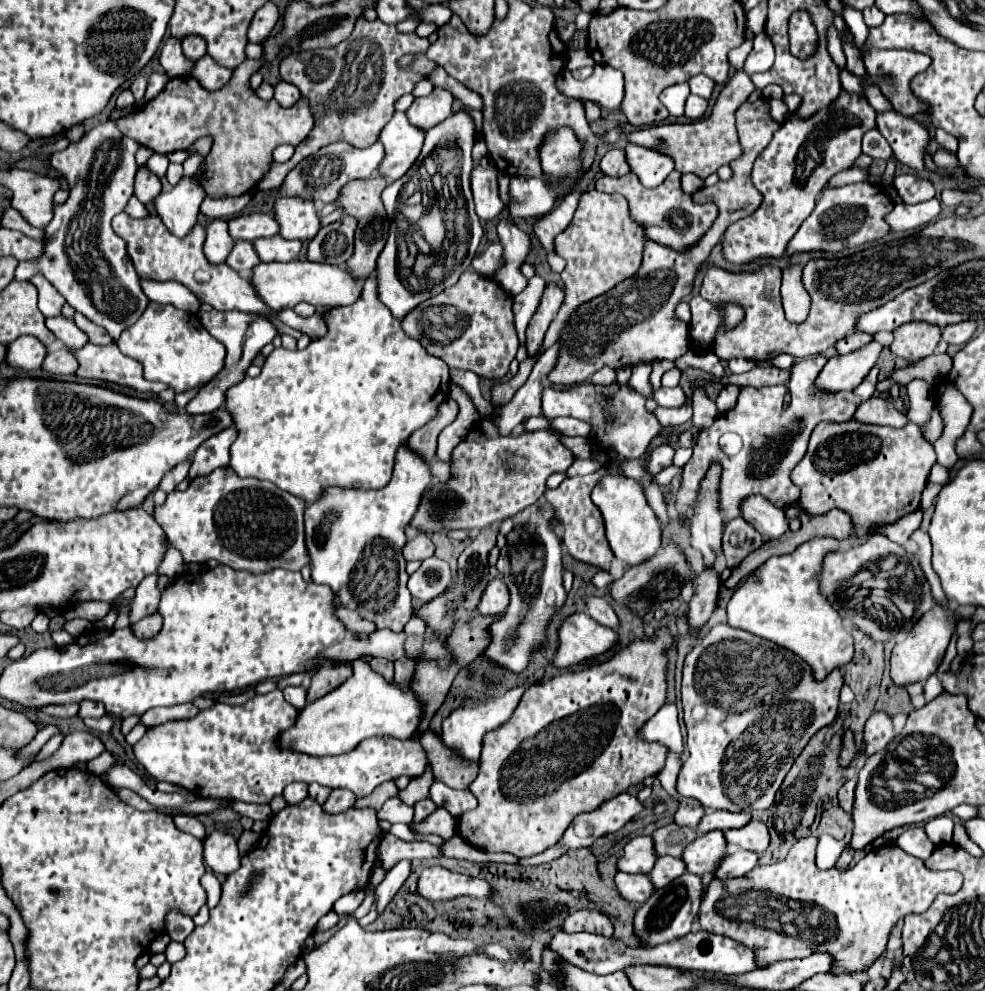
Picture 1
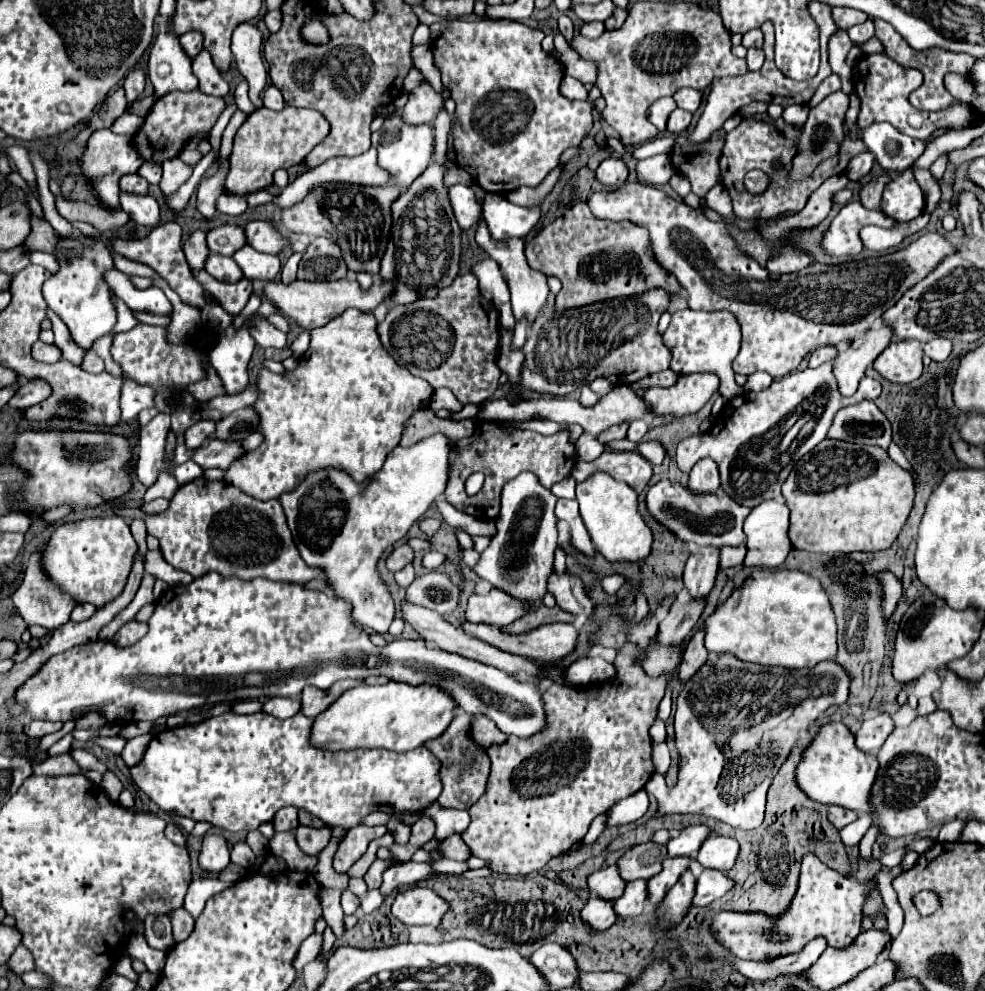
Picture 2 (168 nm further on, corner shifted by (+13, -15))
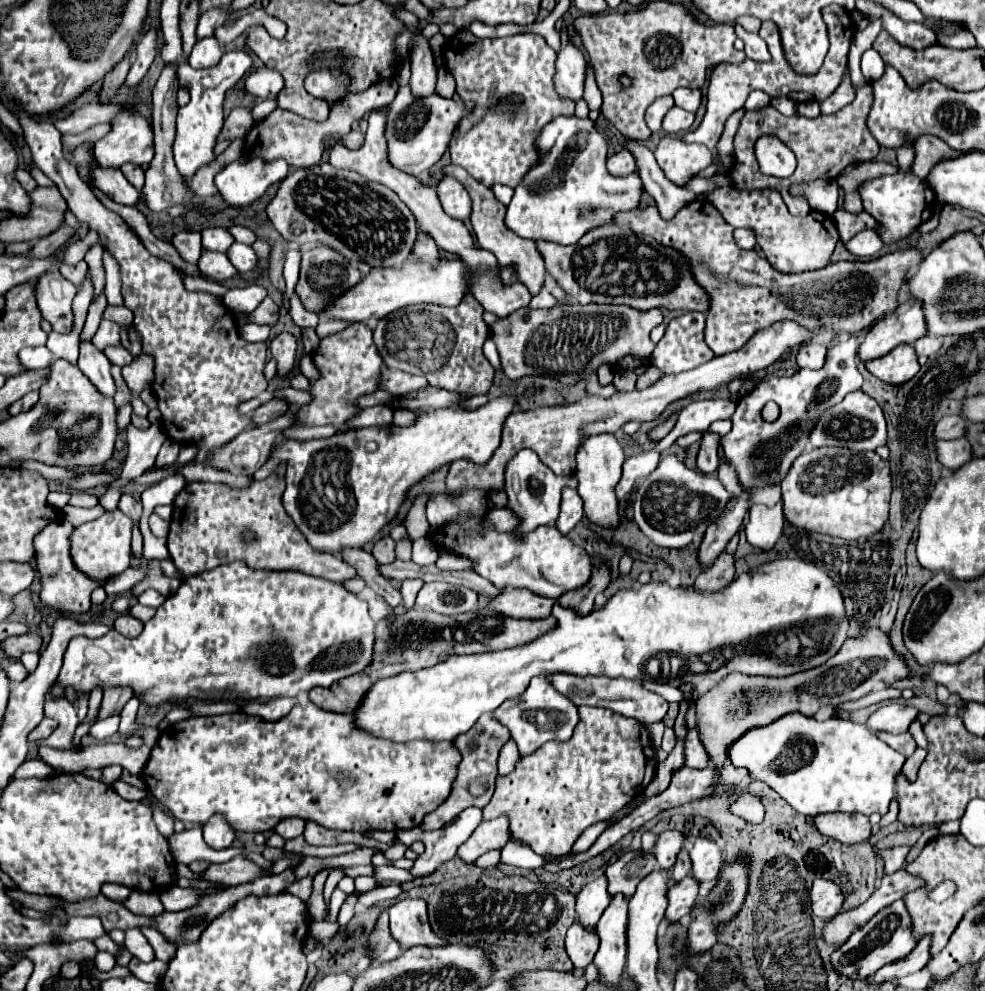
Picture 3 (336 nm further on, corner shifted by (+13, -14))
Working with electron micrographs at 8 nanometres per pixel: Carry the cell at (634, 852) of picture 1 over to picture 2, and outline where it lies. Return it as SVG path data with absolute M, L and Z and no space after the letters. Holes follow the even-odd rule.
M608 865L588 877L590 895L598 895L604 901L614 901L624 893L626 881L620 877L616 865Z

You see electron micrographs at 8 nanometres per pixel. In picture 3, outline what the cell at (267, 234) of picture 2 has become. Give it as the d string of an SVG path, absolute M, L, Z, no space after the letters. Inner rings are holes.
M232 226L230 232L232 232L236 242L242 242L242 244L254 244L256 242L254 232L250 228L246 228L246 226Z

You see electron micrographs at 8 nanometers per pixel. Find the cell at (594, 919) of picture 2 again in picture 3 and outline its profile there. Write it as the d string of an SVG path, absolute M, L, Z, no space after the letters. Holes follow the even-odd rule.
M578 920L568 928L568 934L566 934L566 952L570 956L570 960L574 962L574 968L576 970L584 970L596 950L598 950L598 934L596 934L596 928L586 928L582 926Z

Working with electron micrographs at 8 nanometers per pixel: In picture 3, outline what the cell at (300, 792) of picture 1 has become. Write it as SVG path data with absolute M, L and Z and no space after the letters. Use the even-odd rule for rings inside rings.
M296 816L294 818L284 818L284 820L280 820L276 824L274 832L280 834L284 840L296 838L296 836L300 836L304 832L304 820L302 818L296 818Z

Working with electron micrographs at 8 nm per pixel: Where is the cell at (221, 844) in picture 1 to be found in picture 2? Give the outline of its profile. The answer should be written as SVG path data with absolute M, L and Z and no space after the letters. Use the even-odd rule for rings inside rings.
M204 835L200 869L208 875L218 875L230 863L230 851L222 835Z

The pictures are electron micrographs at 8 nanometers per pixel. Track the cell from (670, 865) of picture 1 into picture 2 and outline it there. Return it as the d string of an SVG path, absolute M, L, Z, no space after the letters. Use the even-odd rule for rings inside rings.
M638 879L638 881L626 883L624 895L620 899L616 899L616 903L614 903L614 911L616 911L618 921L624 921L624 919L638 917L642 913L644 905L646 905L646 881Z

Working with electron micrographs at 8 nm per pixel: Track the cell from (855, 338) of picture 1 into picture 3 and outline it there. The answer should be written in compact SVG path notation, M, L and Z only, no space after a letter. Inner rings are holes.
M808 344L804 350L798 352L798 366L800 368L810 368L810 370L820 370L824 366L828 348L824 344Z

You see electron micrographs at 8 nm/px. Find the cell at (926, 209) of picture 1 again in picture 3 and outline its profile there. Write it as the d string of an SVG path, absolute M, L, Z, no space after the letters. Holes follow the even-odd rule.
M862 230L846 244L846 248L856 256L874 256L884 248L884 242L876 230Z

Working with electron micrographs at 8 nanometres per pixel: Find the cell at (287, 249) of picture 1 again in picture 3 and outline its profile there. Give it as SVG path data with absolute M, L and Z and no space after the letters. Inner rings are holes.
M238 242L232 244L228 250L228 258L240 274L252 272L258 266L258 256L256 256L254 248L246 246L246 244L238 244Z

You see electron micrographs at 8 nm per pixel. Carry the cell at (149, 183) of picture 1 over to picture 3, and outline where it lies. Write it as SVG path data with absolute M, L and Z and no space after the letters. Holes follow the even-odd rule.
M124 164L120 170L122 170L122 174L126 176L126 180L128 180L136 190L142 190L142 188L144 188L144 170L142 170L140 166Z

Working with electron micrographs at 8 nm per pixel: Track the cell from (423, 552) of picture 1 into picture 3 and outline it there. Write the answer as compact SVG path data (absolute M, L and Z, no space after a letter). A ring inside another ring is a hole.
M386 536L386 538L382 538L376 546L374 546L374 556L376 556L376 560L380 562L380 564L392 564L394 560L396 560L396 542L390 538L390 536Z

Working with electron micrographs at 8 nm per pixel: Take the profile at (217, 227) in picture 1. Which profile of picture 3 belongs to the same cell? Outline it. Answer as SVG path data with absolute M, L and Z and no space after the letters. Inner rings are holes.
M178 232L172 240L174 248L180 252L180 256L186 260L186 262L192 262L196 264L200 260L200 254L202 254L202 244L200 244L200 232Z

